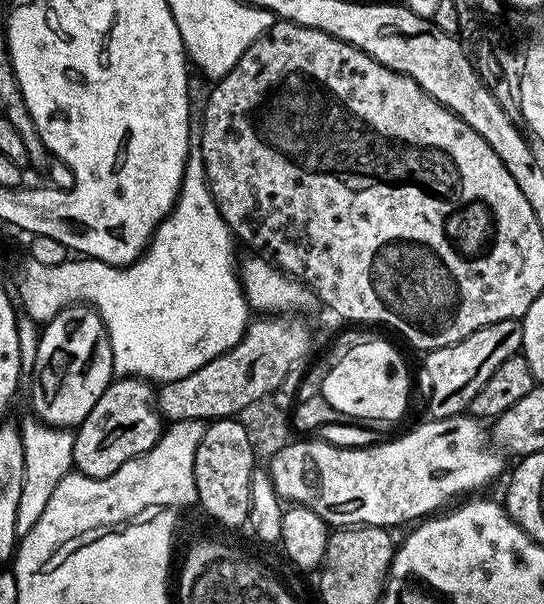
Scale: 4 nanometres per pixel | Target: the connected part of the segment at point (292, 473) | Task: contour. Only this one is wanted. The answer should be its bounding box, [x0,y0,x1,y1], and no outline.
[267,413,504,529]

